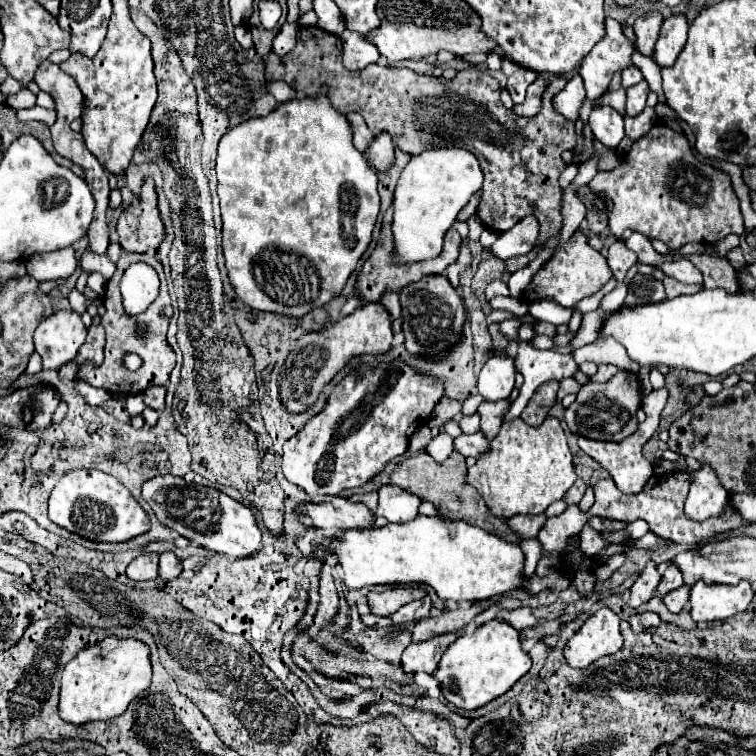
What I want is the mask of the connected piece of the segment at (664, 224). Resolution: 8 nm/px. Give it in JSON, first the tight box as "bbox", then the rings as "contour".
{"bbox":[590,123,744,251],"contour":[[[656,123],[648,135],[638,139],[614,171],[598,173],[590,181],[590,189],[606,193],[614,203],[608,217],[614,239],[622,239],[622,233],[630,229],[648,239],[660,239],[676,251],[690,241],[716,243],[730,233],[744,233],[740,201],[730,177],[696,161],[688,139],[662,123]]]}

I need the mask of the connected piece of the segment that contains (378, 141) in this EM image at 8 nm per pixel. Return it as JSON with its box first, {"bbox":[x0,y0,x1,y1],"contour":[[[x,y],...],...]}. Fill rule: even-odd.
{"bbox":[368,133,394,171],"contour":[[[380,133],[374,137],[374,143],[368,149],[368,163],[376,171],[388,171],[394,163],[394,143],[388,133]]]}

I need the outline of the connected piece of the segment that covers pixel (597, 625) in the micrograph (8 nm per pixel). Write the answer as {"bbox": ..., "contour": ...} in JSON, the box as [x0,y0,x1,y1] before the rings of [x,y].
{"bbox":[564,609,622,669],"contour":[[[600,609],[566,643],[564,657],[570,667],[582,669],[604,655],[614,655],[620,647],[622,635],[618,615],[612,609]]]}

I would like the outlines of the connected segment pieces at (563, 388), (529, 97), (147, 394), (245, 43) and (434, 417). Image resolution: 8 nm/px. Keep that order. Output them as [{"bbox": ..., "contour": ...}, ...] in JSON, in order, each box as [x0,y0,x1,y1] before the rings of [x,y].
[{"bbox":[556,377,580,401],"contour":[[[572,377],[562,379],[562,381],[560,381],[560,389],[558,389],[556,399],[558,399],[558,401],[562,401],[568,393],[578,393],[578,391],[580,391],[580,383],[576,383]]]},{"bbox":[512,77,548,117],"contour":[[[538,77],[538,79],[530,85],[524,103],[522,103],[522,105],[514,105],[512,111],[514,111],[516,115],[520,115],[520,117],[534,117],[534,115],[538,115],[538,109],[540,109],[540,105],[542,105],[542,93],[544,93],[546,85],[548,85],[548,79],[546,79],[546,77]]]},{"bbox":[142,387,166,411],"contour":[[[152,387],[152,389],[146,389],[142,393],[144,403],[150,409],[154,409],[154,411],[162,411],[164,409],[164,395],[166,395],[166,389],[164,387]]]},{"bbox":[234,27,252,49],"contour":[[[236,27],[236,29],[234,29],[234,37],[236,37],[236,41],[238,41],[244,49],[250,49],[250,47],[252,47],[252,35],[250,35],[248,27]]]},{"bbox":[428,399,462,427],"contour":[[[440,399],[430,415],[428,427],[442,427],[446,421],[450,421],[454,415],[458,415],[462,409],[462,405],[458,405],[458,401],[450,401],[450,399]]]}]

